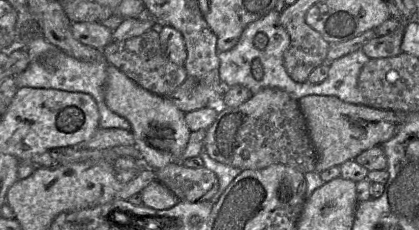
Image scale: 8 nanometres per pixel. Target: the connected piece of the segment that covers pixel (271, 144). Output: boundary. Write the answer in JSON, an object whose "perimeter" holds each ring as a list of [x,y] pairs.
{"perimeter":[[[264,88],[237,107],[219,106],[215,121],[206,131],[204,151],[211,159],[240,170],[283,164],[305,174],[315,171],[317,162],[298,100],[278,88]]]}

